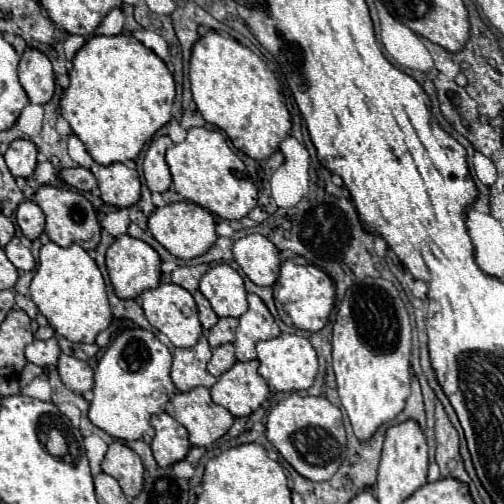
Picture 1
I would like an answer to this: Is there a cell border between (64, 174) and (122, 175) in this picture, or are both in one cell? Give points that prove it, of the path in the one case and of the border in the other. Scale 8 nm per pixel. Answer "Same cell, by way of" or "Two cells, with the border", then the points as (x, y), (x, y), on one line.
Two cells, with the border (90, 169), (91, 173), (93, 173), (95, 179), (97, 180), (98, 188), (96, 190)

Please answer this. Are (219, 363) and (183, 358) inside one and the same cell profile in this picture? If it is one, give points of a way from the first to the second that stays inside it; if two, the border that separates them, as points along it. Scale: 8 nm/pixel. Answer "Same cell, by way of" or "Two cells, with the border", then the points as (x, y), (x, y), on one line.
Two cells, with the border (212, 348), (212, 357), (211, 360), (207, 363), (206, 368), (207, 371), (209, 371), (209, 373), (213, 375), (214, 378), (218, 378)

